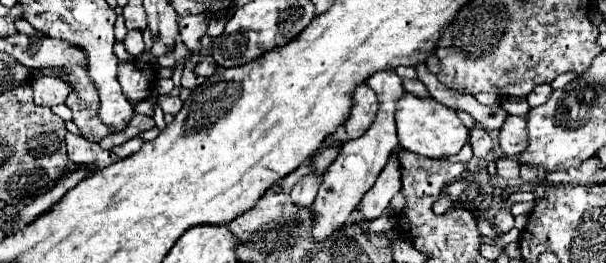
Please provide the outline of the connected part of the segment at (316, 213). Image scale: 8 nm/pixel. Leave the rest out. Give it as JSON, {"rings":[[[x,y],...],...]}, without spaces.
{"rings":[[[377,71],[367,79],[367,85],[377,93],[379,97],[379,113],[375,123],[369,127],[365,135],[361,135],[355,141],[347,141],[339,153],[339,157],[331,163],[331,167],[323,173],[323,181],[319,185],[319,193],[311,205],[313,211],[313,227],[311,227],[311,237],[317,243],[323,243],[329,239],[335,229],[345,225],[355,211],[355,205],[359,205],[363,193],[371,189],[375,183],[375,177],[381,173],[385,163],[389,161],[391,151],[399,145],[397,141],[397,131],[395,131],[395,103],[405,95],[405,89],[401,85],[401,77],[395,71]]]}

